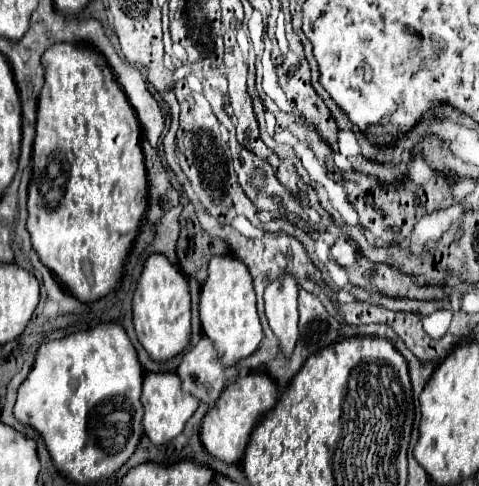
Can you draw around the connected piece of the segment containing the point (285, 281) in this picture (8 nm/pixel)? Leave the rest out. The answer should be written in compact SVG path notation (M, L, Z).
M284 274L282 278L268 284L264 292L266 300L266 318L270 328L280 340L280 350L286 358L292 354L298 340L298 284L292 274Z

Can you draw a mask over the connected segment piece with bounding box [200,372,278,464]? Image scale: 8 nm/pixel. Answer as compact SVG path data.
M256 372L256 374L242 376L242 378L234 380L232 384L228 384L224 388L224 392L220 394L216 406L202 420L200 438L202 438L202 444L208 450L208 454L212 454L214 458L218 458L226 464L240 462L254 426L266 412L270 412L274 408L276 402L278 402L278 388L276 388L276 382L268 374Z

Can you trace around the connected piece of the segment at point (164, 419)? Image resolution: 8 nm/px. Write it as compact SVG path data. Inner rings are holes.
M150 372L144 376L142 406L144 406L144 420L142 420L144 432L152 444L162 446L162 444L170 442L172 438L176 438L184 430L188 418L198 408L198 400L192 398L190 394L184 394L178 374L174 374L174 372L158 372L158 374Z

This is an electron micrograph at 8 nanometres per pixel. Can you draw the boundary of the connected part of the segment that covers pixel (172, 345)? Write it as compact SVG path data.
M152 254L142 270L138 288L132 300L134 328L138 342L156 362L168 362L178 356L190 342L190 288L180 270L164 256Z

